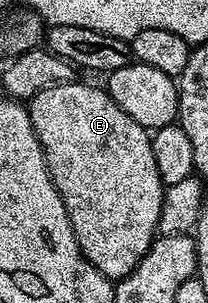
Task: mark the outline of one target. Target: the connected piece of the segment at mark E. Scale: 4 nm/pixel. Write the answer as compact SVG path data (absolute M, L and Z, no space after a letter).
M79 83L54 84L52 88L41 90L29 101L29 111L35 136L43 147L44 158L47 159L47 172L51 175L51 180L57 186L57 190L65 202L65 210L69 214L75 237L85 254L85 258L108 280L118 282L120 278L128 276L134 270L137 262L141 262L141 258L149 251L151 244L157 238L165 185L157 170L157 160L153 158L152 133L137 122L133 122L133 118L129 118L129 114L125 114L125 110L121 110L121 106L117 106L117 102L113 102L113 98L102 87L94 88L91 84Z

